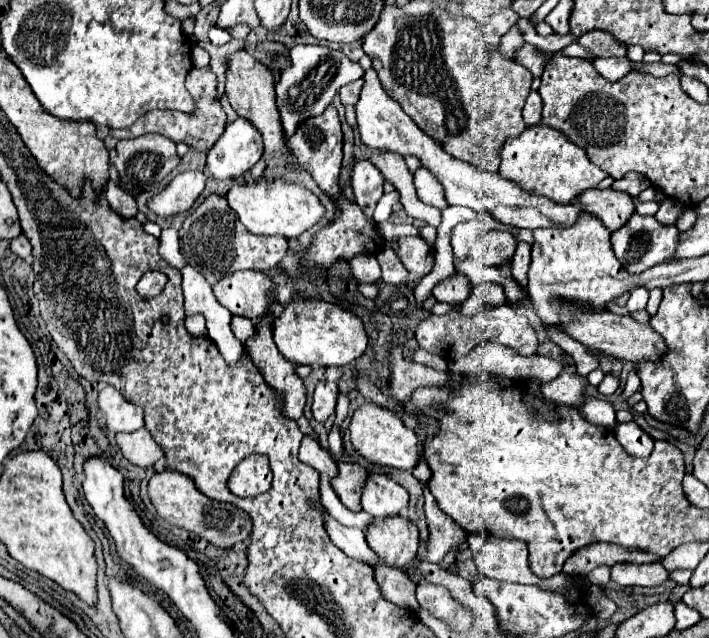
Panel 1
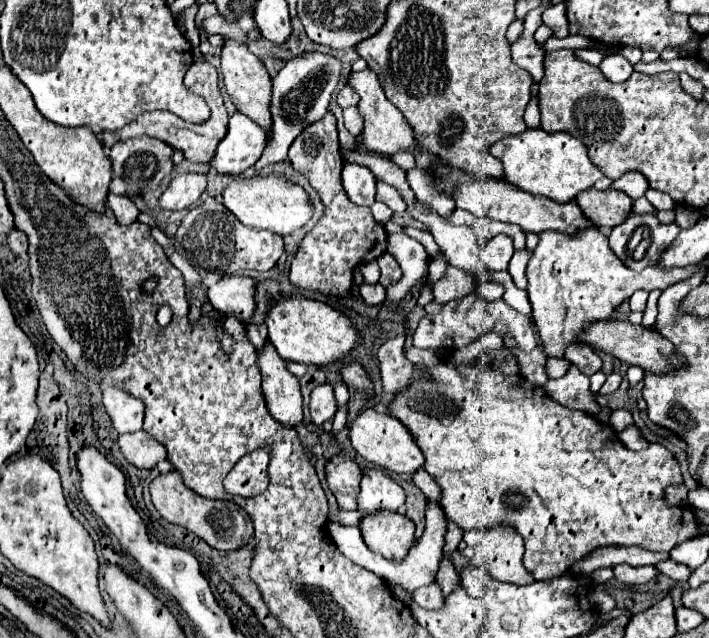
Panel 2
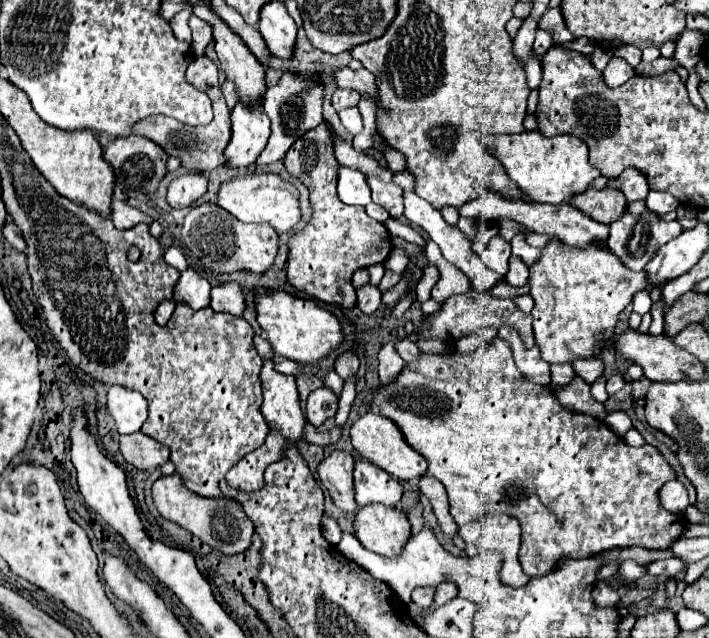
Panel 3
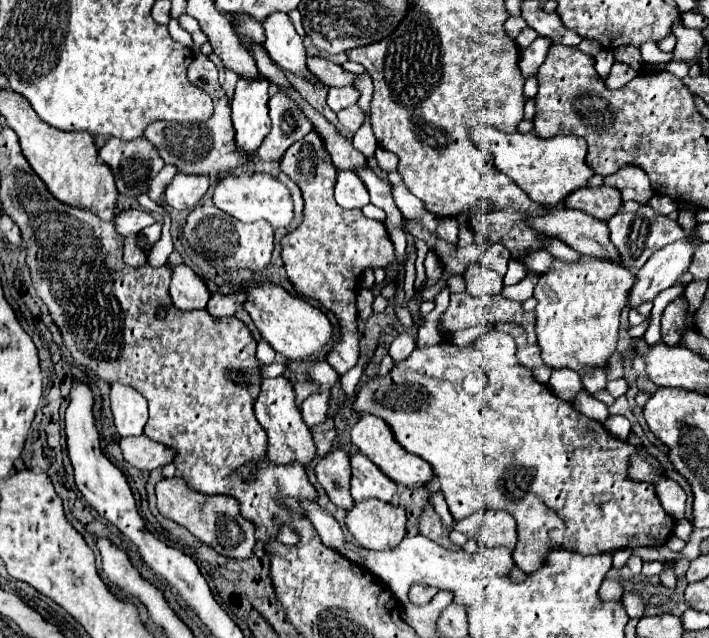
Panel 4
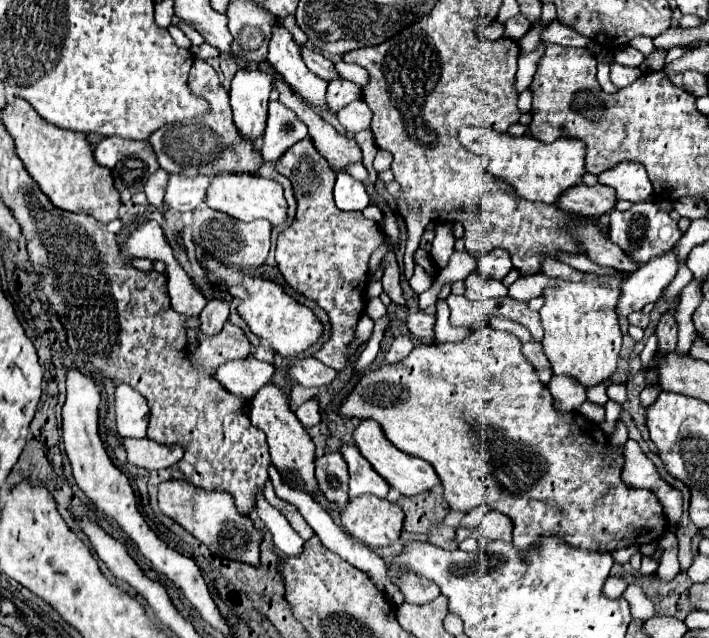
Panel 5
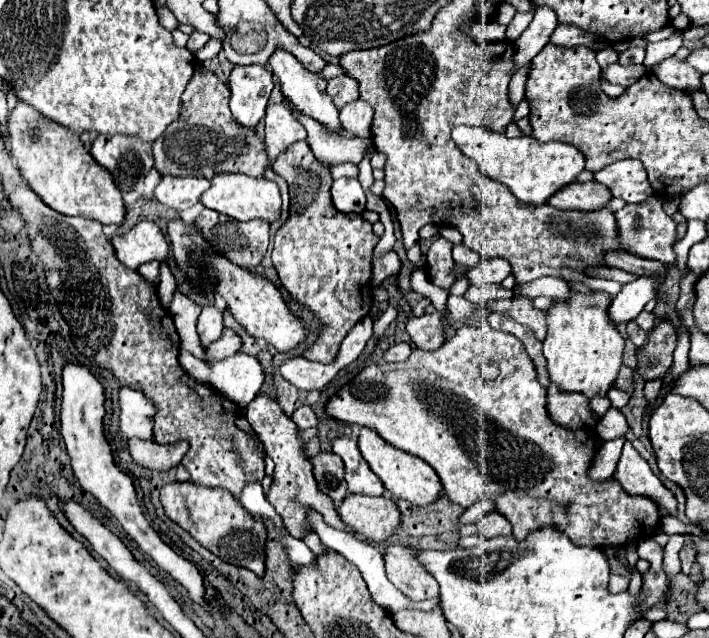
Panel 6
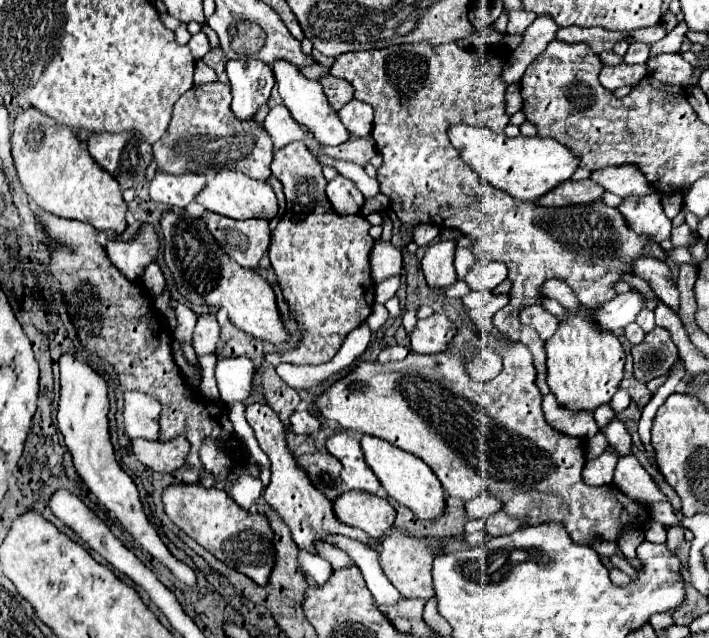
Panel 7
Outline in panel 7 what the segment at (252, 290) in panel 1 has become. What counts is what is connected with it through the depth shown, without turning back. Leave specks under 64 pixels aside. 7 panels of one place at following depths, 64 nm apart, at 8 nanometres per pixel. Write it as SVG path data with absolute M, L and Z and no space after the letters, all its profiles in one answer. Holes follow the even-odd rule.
M202 316L198 318L198 324L194 328L194 352L196 356L204 356L204 354L214 354L216 344L218 344L218 336L220 336L220 326L216 322L216 316Z

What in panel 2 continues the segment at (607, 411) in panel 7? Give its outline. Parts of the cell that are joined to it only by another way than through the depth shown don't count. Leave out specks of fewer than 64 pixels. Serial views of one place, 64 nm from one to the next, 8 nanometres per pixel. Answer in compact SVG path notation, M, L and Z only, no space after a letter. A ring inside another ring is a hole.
M572 344L566 348L566 360L572 362L584 376L592 376L602 368L600 356L588 344Z

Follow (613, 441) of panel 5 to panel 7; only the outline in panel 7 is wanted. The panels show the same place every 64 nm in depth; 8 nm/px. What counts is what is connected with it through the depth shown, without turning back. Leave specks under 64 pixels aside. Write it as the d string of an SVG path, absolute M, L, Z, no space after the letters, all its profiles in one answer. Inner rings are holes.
M608 448L602 456L590 460L588 466L584 466L584 470L582 470L584 484L588 484L588 486L612 484L612 472L614 472L616 460L618 460L618 456L612 448Z

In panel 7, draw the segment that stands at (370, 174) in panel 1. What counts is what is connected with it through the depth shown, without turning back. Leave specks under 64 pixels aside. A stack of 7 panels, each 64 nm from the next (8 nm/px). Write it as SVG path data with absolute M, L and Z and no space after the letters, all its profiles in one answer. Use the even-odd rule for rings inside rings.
M336 176L326 184L326 196L336 214L360 214L364 204L362 192L344 176Z

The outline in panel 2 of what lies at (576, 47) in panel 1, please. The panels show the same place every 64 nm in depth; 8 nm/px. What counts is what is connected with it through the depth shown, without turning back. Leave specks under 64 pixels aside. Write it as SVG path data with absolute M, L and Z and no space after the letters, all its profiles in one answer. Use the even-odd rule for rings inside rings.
M576 50L576 56L580 56L580 60L592 64L592 66L600 66L600 62L606 58L606 52L600 50Z

